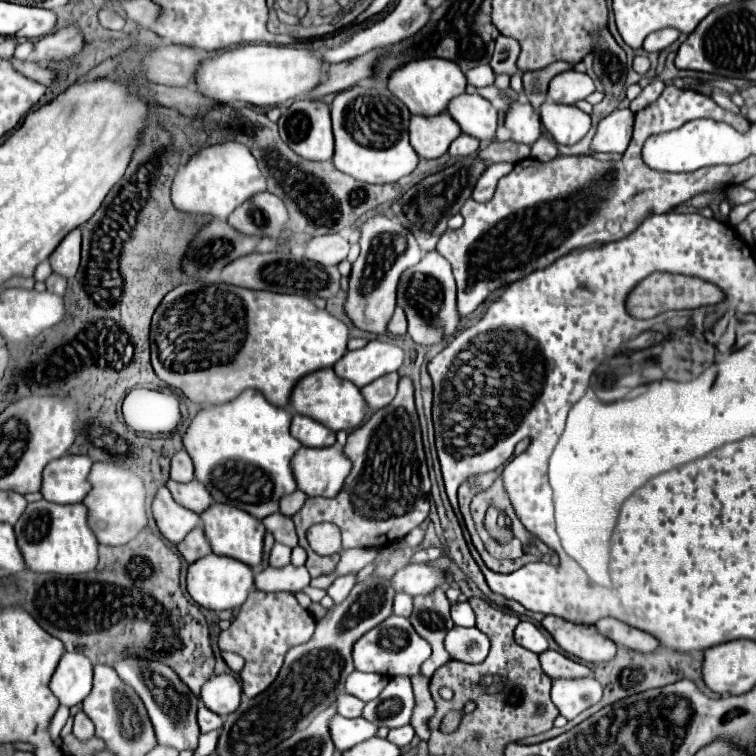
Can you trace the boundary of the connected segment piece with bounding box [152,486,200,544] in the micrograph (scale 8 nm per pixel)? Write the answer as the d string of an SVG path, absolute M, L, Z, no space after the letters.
M160 486L156 490L156 496L152 500L152 516L154 516L156 526L162 532L162 536L172 544L182 542L184 536L200 524L200 516L180 504L176 504L172 494L164 486Z

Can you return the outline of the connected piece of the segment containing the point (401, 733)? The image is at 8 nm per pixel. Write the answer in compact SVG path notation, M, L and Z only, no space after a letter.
M412 726L394 728L394 730L388 732L386 738L388 738L392 744L396 744L398 748L404 748L404 746L408 746L408 744L412 742L412 738L414 738L414 728L412 728Z

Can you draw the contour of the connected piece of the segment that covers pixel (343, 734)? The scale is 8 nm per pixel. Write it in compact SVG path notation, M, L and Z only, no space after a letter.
M340 714L332 716L328 728L332 732L332 742L340 752L350 750L352 746L372 738L378 730L378 726L370 724L364 718L344 718Z

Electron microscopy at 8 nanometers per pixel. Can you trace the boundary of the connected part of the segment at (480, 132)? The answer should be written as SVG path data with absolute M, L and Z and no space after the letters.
M460 94L452 104L448 104L446 112L456 120L462 132L478 138L478 140L494 140L498 126L498 112L492 108L488 100L480 94Z

